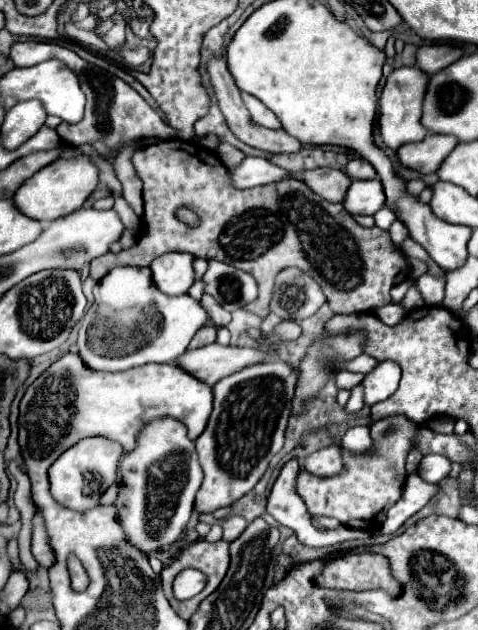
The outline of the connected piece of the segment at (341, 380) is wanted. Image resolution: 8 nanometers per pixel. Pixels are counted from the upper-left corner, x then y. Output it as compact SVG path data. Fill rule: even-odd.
M340 371L335 374L335 383L339 389L351 390L364 378L364 374L350 371ZM359 376L359 380L355 380Z

